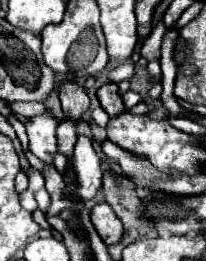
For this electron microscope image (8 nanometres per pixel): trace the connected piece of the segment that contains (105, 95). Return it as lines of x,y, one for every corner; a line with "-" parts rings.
103,85
101,89
97,89
97,97
109,117
119,117
125,113
125,105
117,91
117,85

